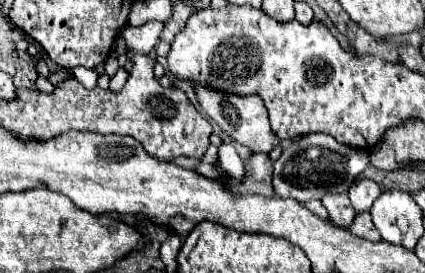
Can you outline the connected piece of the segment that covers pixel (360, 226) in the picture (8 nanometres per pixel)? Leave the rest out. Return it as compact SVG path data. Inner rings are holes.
M365 212L365 214L357 214L353 226L349 228L349 232L353 232L355 236L363 236L363 238L367 238L367 240L373 240L373 242L381 240L379 232L375 230L375 224L371 222L371 214L369 214L369 212Z

